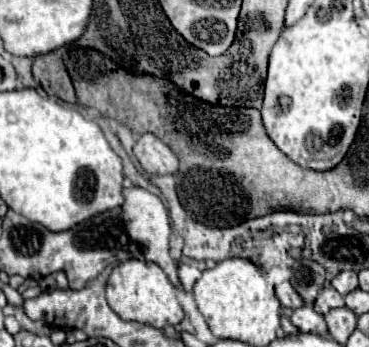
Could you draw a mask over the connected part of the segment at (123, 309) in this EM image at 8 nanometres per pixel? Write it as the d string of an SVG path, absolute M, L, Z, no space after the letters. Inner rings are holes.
M127 259L119 263L107 281L107 303L109 307L127 321L137 321L137 323L147 323L157 329L167 329L175 327L183 319L183 309L177 301L175 287L167 279L165 271L149 261L139 261L139 259Z

